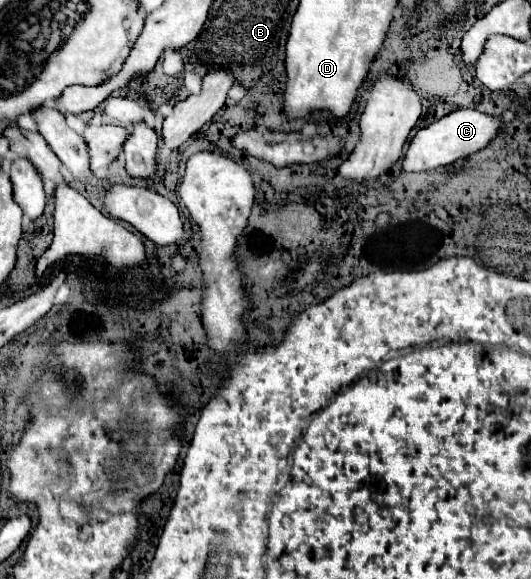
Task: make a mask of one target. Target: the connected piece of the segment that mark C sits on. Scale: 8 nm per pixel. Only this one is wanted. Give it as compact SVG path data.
M463 109L463 111L449 113L447 117L439 119L437 123L431 123L417 131L417 135L411 139L409 149L403 157L403 171L409 173L409 171L437 169L437 167L451 165L463 157L469 157L469 155L481 151L499 133L501 121L511 121L511 119L513 119L513 113L509 113L509 111L501 119L479 113L475 109Z

